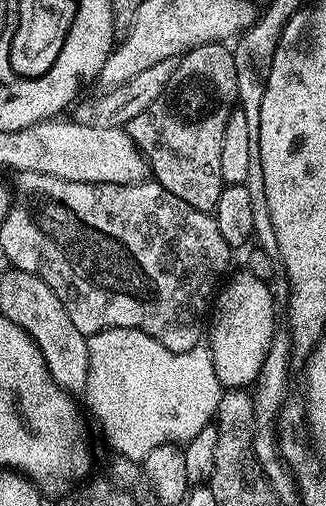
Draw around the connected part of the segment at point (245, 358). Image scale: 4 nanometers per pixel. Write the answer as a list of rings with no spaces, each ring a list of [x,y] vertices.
[[[242,270],[232,276],[221,285],[213,301],[212,320],[213,324],[215,320],[215,324],[214,329],[212,324],[208,332],[210,357],[216,366],[216,378],[220,378],[223,389],[230,384],[241,384],[243,378],[248,378],[248,374],[261,368],[260,353],[266,352],[266,345],[276,340],[271,285],[254,277],[249,270]]]

